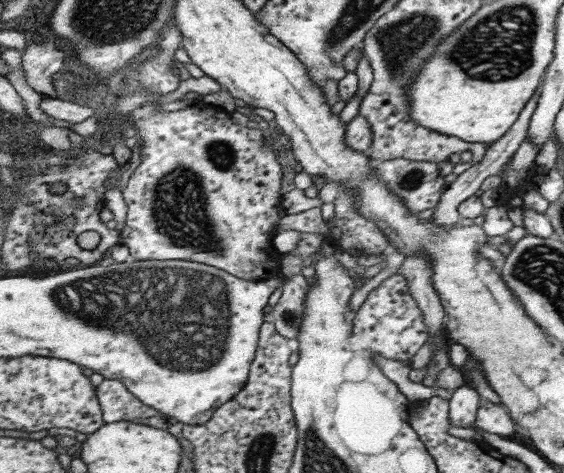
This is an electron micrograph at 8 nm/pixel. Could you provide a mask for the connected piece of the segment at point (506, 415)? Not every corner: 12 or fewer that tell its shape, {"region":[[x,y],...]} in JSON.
{"region":[[484,401],[476,424],[506,438],[518,430],[503,405]]}

